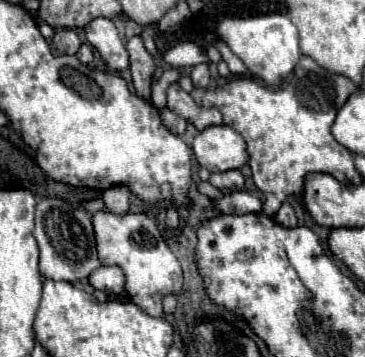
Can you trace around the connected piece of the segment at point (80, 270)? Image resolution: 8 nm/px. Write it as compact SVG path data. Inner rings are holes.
M42 198L36 206L36 222L32 234L40 248L40 272L48 280L78 282L102 266L96 254L92 216L84 210L72 208L66 200Z

